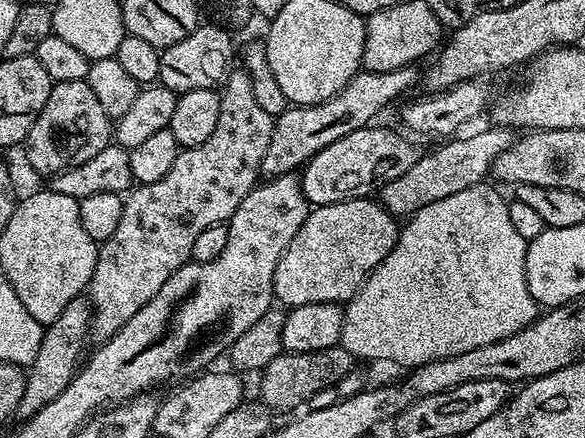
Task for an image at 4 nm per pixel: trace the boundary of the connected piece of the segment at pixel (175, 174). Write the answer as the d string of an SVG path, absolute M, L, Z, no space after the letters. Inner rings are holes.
M234 70L225 83L220 86L221 101L219 102L219 123L216 124L211 138L194 148L181 148L175 163L159 182L137 184L124 197L123 218L119 218L119 226L115 234L107 238L97 249L95 270L89 279L87 299L91 305L91 336L94 341L109 340L159 290L163 290L163 282L175 274L184 264L190 263L195 246L195 238L207 230L207 226L226 223L233 217L235 210L247 198L252 188L259 183L263 154L267 154L267 142L271 142L271 130L275 119L267 110L259 107L255 99L255 86L251 82L248 72Z

